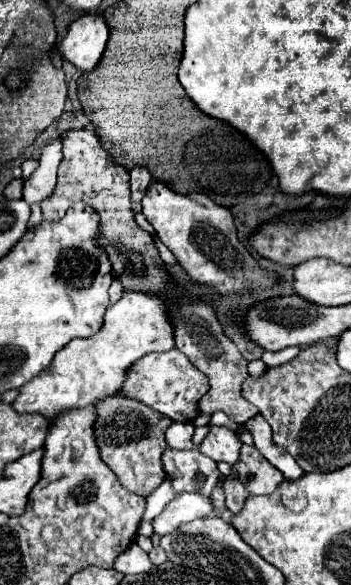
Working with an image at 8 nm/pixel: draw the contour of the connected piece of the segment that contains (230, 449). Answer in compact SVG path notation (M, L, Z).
M210 425L210 431L200 445L200 453L204 453L206 457L210 457L214 461L226 461L226 463L218 463L218 469L224 477L228 477L228 475L232 475L230 465L234 465L238 461L240 447L242 447L242 443L234 431L230 431L228 427Z

